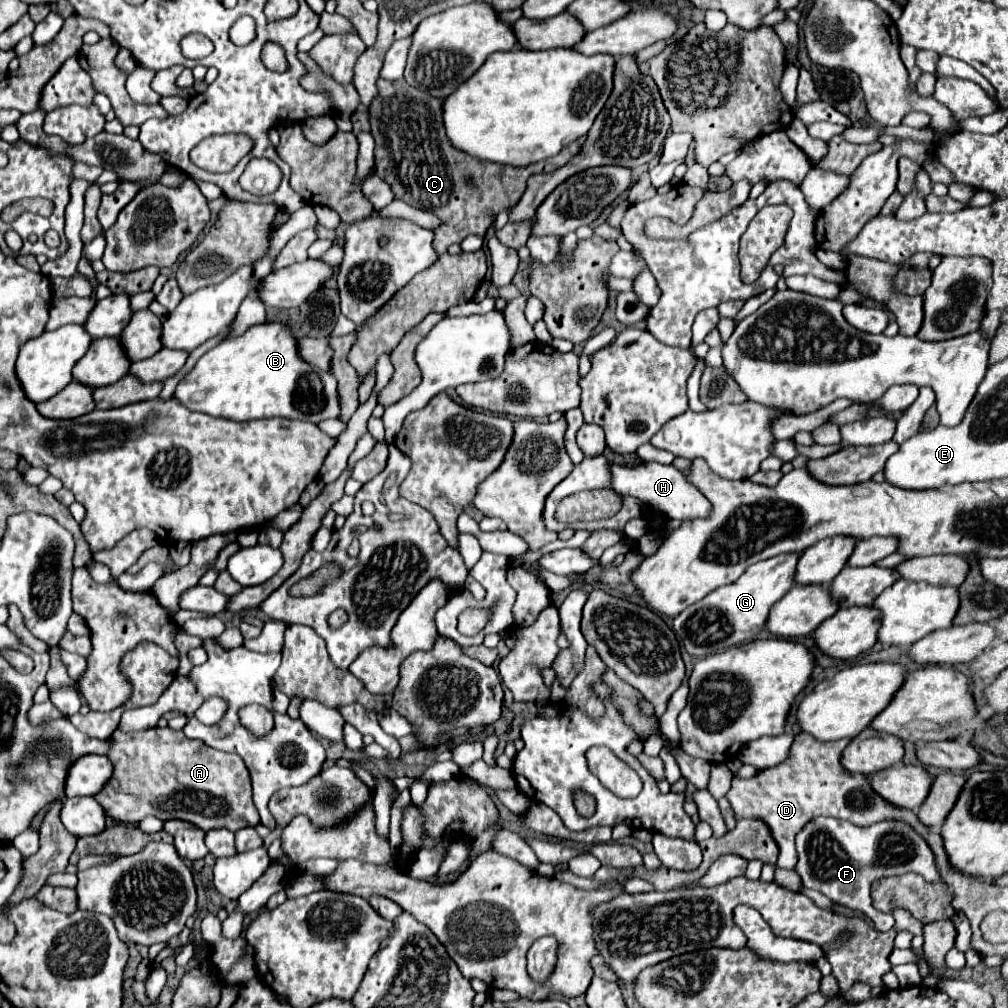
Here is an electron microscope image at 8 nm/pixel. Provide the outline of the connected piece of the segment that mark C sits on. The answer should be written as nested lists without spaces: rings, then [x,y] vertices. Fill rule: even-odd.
[[[378,80],[378,98],[370,106],[372,136],[376,140],[376,174],[394,190],[396,198],[406,204],[430,210],[442,218],[442,226],[434,230],[434,248],[444,254],[454,242],[462,242],[468,234],[484,236],[490,228],[490,214],[498,214],[506,206],[518,202],[526,190],[526,180],[538,172],[550,172],[566,162],[540,160],[530,166],[514,168],[486,162],[456,150],[444,132],[442,100],[412,86],[394,86],[394,82]],[[464,176],[472,176],[474,184],[466,184]]]

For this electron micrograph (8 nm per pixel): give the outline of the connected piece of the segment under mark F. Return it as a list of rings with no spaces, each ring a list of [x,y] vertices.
[[[814,818],[806,824],[796,838],[798,864],[804,888],[818,890],[834,902],[840,902],[852,910],[866,914],[878,932],[888,932],[894,926],[890,914],[882,914],[872,906],[870,886],[876,880],[900,876],[908,872],[920,874],[926,882],[938,882],[938,868],[934,864],[934,854],[918,836],[916,830],[904,822],[878,822],[872,826],[854,826],[846,820],[836,818]]]

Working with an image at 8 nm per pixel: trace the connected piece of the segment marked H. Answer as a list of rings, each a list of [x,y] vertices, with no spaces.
[[[642,462],[642,466],[624,468],[618,464],[612,464],[612,488],[618,494],[628,494],[638,500],[642,500],[648,508],[656,510],[658,514],[664,514],[670,520],[690,520],[690,518],[706,518],[710,514],[710,502],[690,486],[686,476],[676,470],[672,464],[664,466],[658,462]]]

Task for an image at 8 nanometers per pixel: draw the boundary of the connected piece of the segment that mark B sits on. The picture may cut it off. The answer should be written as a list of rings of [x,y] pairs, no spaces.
[[[282,322],[252,326],[242,336],[226,338],[208,350],[178,384],[176,398],[190,410],[238,422],[282,416],[318,424],[328,418],[340,418],[336,378],[330,372],[302,362],[298,340]]]

